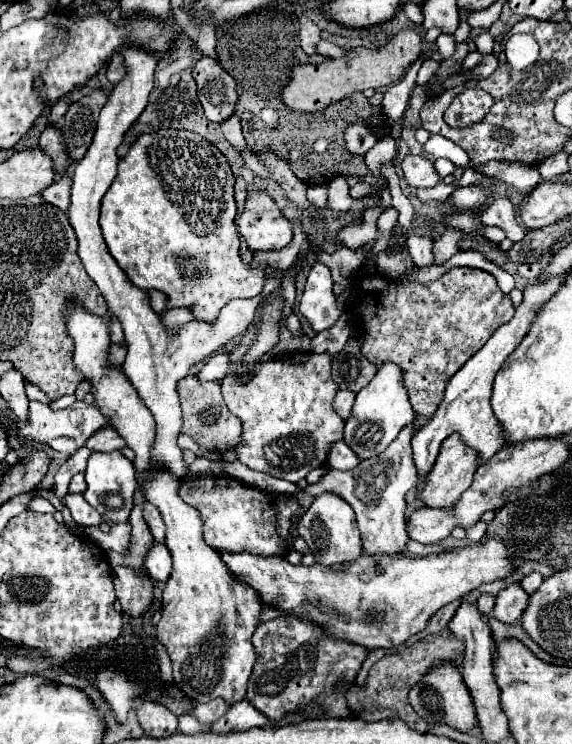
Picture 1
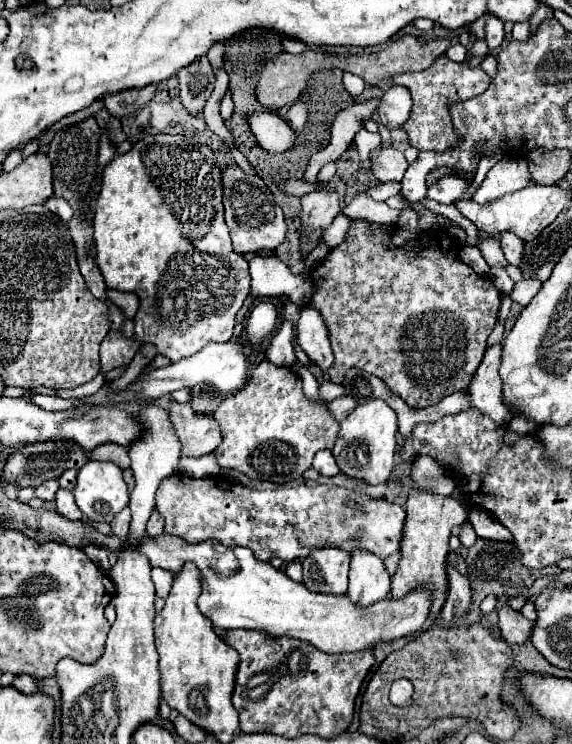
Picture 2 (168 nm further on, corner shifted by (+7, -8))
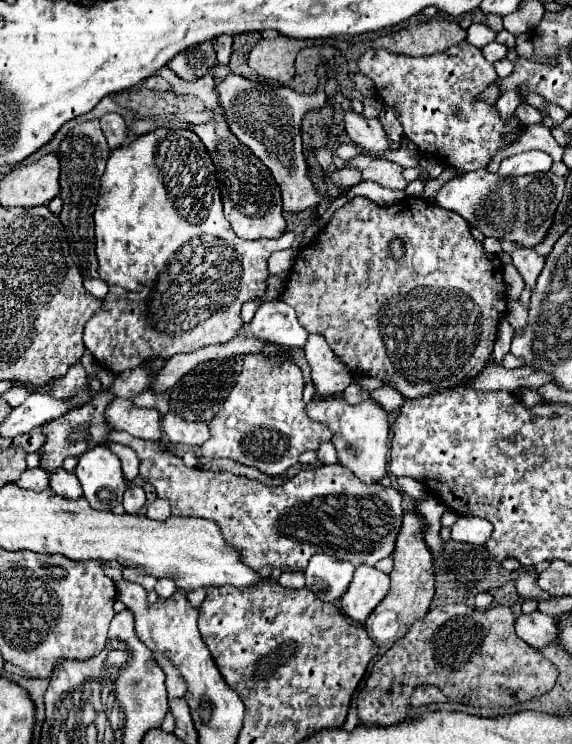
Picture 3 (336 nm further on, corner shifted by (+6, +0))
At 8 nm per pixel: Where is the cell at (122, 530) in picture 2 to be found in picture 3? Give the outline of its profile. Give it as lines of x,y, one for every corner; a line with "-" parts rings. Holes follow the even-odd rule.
136,486
136,488
128,488
128,490
124,492
124,502
122,502
122,506
124,506
124,510
126,510
128,514
140,514
144,502
146,502
146,492
144,492
144,488

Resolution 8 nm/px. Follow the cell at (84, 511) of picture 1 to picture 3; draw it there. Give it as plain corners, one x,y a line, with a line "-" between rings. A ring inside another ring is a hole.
64,468
56,470
54,474
50,474
50,488
58,496
64,496
66,500
78,500
82,496
82,488
80,488
76,476
66,472

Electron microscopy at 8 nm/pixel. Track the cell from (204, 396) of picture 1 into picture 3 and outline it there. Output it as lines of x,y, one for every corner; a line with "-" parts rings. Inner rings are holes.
172,410
164,414
162,426
170,442
182,446
192,446
192,448
202,446
210,436
208,422
186,422
182,416
178,416

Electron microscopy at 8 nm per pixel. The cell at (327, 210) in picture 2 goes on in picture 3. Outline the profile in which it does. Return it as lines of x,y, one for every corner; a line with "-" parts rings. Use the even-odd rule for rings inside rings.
352,168
334,170
332,174
328,174
328,178
334,182
334,186
336,186
336,188
342,188
342,190
352,188
352,186
356,186
358,182
362,182
360,172
358,172
358,170
352,170

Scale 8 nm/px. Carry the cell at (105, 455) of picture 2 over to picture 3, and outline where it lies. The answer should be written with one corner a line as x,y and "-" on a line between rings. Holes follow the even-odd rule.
110,442
108,448
120,458
126,480
134,480
134,478
138,476
138,458
136,458
136,452
134,452
130,446
116,444
116,442

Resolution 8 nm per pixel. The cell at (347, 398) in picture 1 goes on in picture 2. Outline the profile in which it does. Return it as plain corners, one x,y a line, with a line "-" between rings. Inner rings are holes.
341,396
341,398
335,398
333,402
329,402
329,412
337,422
341,422
355,410
355,406
357,406
357,402
351,396

